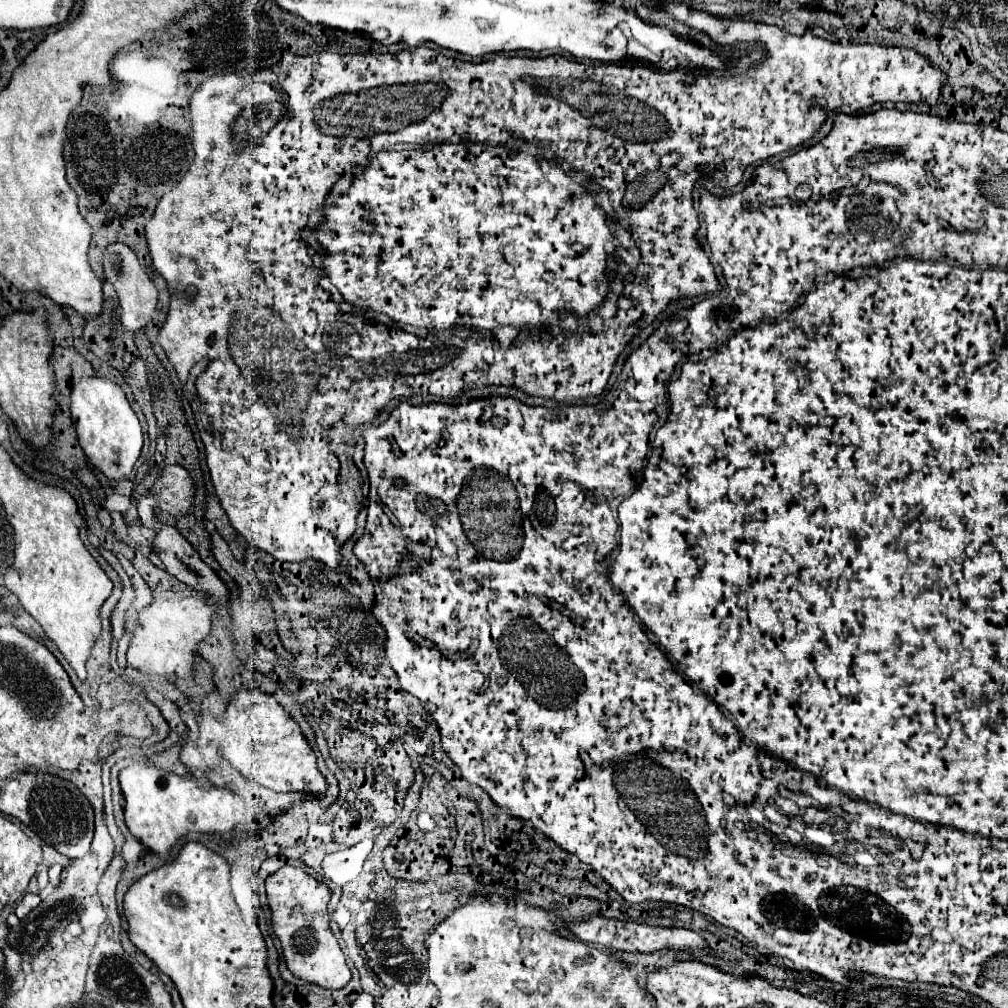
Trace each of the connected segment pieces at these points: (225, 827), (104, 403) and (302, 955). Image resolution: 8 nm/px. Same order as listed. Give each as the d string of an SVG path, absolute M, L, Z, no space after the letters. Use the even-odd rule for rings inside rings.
M134 763L124 767L120 771L120 787L126 801L124 817L130 833L162 857L186 833L224 833L234 829L244 817L244 803L236 793L152 765Z
M104 377L82 379L72 387L70 411L78 443L84 449L88 461L108 479L126 479L140 457L144 433L122 387Z
M286 865L266 879L266 895L272 913L272 929L282 943L282 953L288 969L306 983L330 991L342 989L350 981L352 971L346 965L338 941L328 925L330 889L322 881L316 881L312 875L304 873L302 869Z

